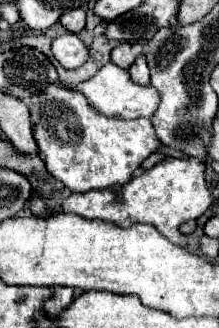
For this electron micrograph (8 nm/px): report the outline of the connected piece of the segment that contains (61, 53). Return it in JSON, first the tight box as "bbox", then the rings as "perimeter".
{"bbox":[52,33,88,69],"perimeter":[[[64,33],[52,41],[52,53],[64,69],[78,69],[88,59],[86,45],[74,35]]]}

